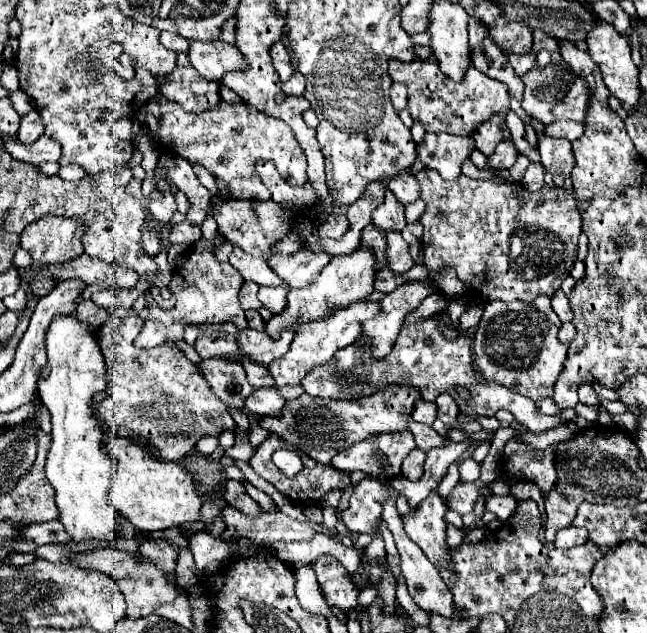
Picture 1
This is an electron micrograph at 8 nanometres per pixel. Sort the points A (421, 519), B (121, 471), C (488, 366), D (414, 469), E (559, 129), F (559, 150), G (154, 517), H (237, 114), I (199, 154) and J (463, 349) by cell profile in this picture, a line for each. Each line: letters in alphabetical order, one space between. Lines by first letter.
A
B G
C
D
E
F
H I
J

